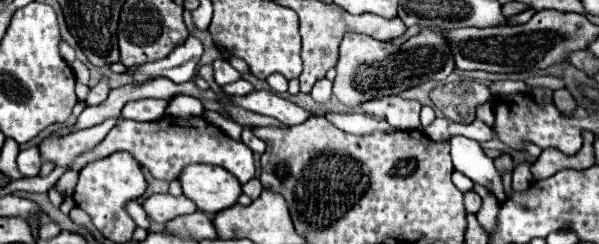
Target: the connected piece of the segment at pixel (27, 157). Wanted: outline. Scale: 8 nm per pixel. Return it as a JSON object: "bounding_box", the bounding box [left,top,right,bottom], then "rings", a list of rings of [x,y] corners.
{"bounding_box":[17,147,41,177],"rings":[[[35,147],[21,151],[19,157],[17,157],[17,165],[19,165],[19,171],[21,171],[25,177],[37,177],[39,171],[41,171],[39,151],[37,151]]]}

